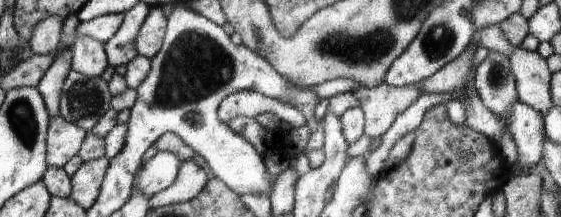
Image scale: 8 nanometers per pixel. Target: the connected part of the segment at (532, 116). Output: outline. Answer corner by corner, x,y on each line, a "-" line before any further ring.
518,99
516,105
508,113
508,118
510,119
510,130
518,149
518,161
515,164
520,165
521,174
516,174
517,176
526,176
528,173
528,167
535,165
537,162
542,161
542,149
544,144
544,116
541,115
536,109
529,107

